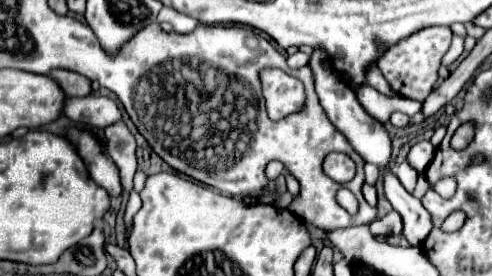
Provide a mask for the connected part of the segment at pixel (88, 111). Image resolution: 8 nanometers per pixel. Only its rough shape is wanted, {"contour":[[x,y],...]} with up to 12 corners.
{"contour":[[70,97],[64,113],[106,129],[122,119],[108,97]]}

